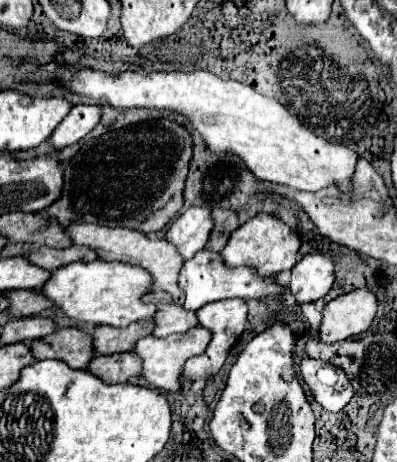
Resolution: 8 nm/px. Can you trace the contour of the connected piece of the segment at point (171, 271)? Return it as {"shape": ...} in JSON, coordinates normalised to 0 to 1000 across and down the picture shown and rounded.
{"shape":[[[212,481],[166,489],[161,506],[181,519],[181,528],[217,532],[217,537],[237,541],[252,563],[312,567],[312,571],[332,571],[332,576],[363,580],[383,597],[383,632],[413,628],[413,632],[423,632],[433,641],[438,658],[458,658],[463,654],[463,636],[453,632],[453,623],[443,615],[443,597],[448,597],[463,563],[453,563],[443,554],[443,537],[433,537],[413,519],[373,519],[358,502],[332,502],[322,494],[272,494],[272,489],[212,485]]]}

